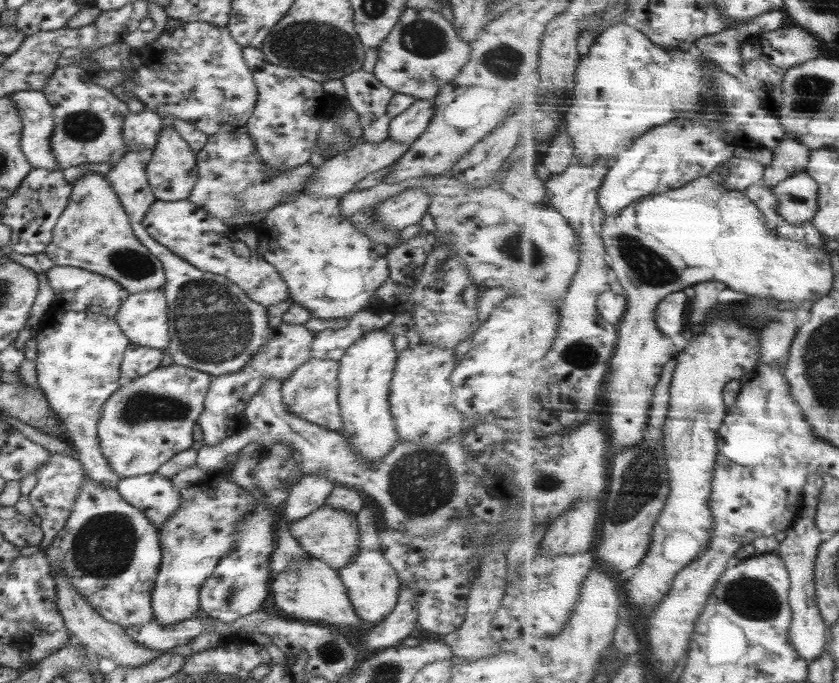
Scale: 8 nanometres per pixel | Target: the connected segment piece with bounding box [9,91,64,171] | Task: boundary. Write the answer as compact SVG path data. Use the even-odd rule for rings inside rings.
M16 91L10 93L9 96L11 96L21 118L22 130L20 144L26 160L34 169L45 168L49 171L64 170L64 168L59 168L59 164L57 164L53 155L52 147L49 146L49 138L55 126L53 126L53 110L48 102L47 95L44 91Z

